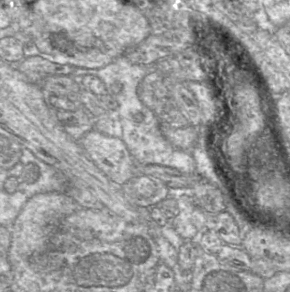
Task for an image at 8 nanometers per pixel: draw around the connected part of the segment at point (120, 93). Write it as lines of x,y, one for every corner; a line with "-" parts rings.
120,57
107,66
99,69
87,69
74,67
70,75
79,79
84,75
92,75
100,78
107,89
107,94
112,95
117,103
117,126
122,130
121,139
125,143
136,165
160,165
174,168
184,174
196,173
196,165
190,150
175,148
162,134
160,129
161,121
146,107
138,98
137,87
143,78
150,72
150,68
130,63

